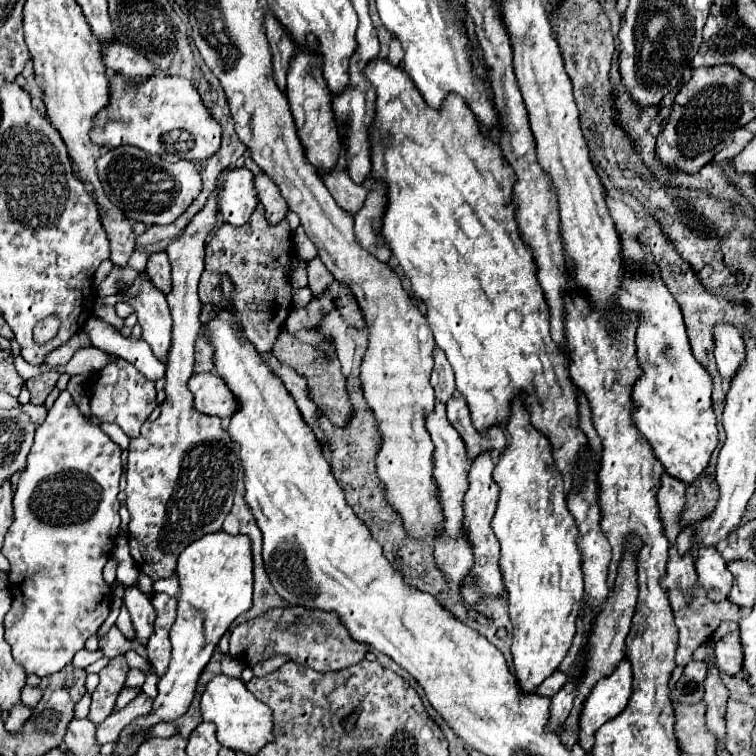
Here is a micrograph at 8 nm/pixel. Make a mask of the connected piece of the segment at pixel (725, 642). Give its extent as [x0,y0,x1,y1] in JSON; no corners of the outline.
[716,632,742,674]

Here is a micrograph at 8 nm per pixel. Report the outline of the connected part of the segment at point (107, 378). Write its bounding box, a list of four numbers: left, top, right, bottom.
[90,358,156,438]

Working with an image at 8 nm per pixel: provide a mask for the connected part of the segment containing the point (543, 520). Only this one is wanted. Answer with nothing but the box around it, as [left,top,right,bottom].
[492,402,582,692]

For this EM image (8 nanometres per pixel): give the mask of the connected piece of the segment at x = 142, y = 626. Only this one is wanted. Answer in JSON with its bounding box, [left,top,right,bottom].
[126,588,156,646]

